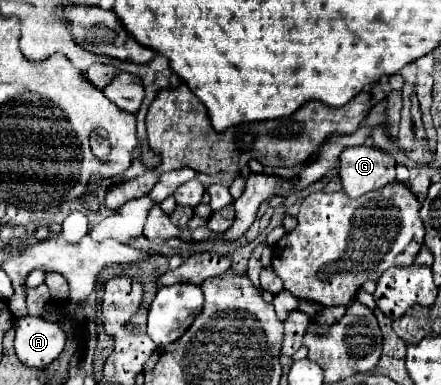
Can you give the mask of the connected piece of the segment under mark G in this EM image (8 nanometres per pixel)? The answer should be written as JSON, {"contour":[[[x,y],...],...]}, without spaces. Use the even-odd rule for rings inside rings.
{"contour":[[[350,146],[340,154],[338,176],[350,198],[358,198],[370,190],[390,184],[396,174],[396,160],[376,146]]]}

